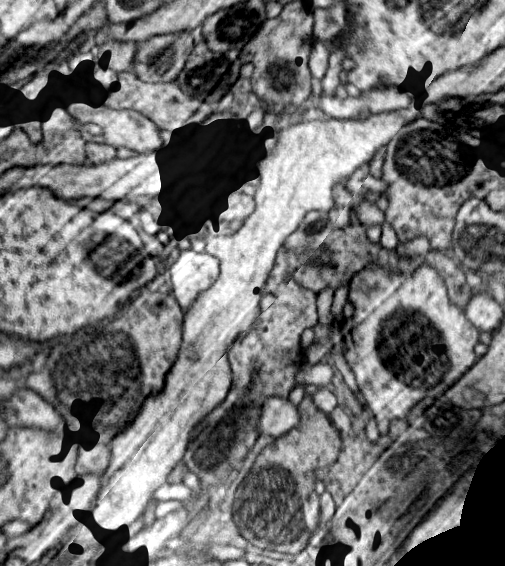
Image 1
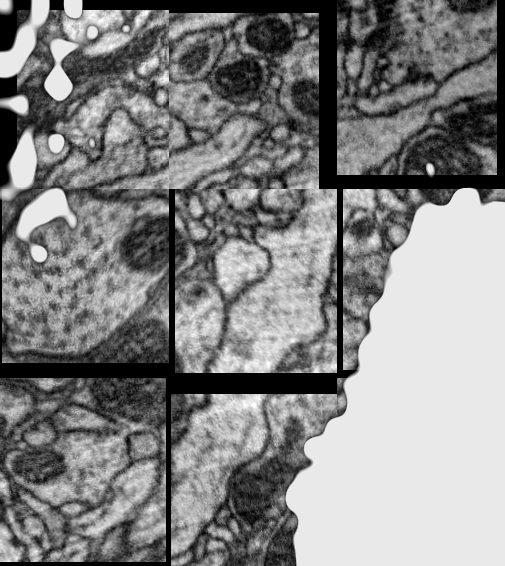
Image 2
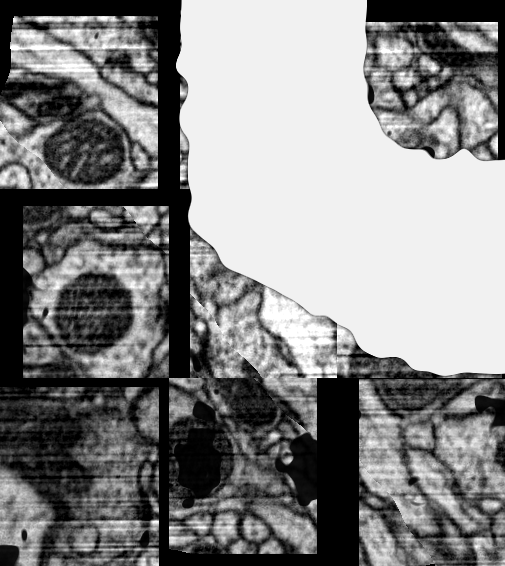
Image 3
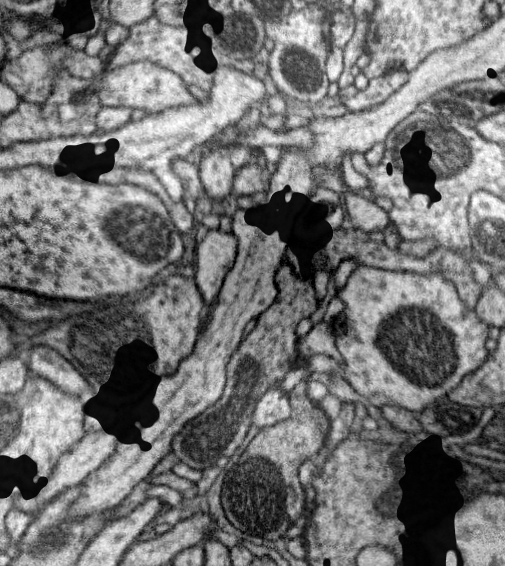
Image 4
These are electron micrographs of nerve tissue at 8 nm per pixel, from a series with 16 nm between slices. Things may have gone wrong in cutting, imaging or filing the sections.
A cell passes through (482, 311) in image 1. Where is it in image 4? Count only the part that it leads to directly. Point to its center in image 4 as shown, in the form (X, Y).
(498, 311)

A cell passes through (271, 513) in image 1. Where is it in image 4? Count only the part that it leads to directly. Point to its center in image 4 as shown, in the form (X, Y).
(261, 494)

